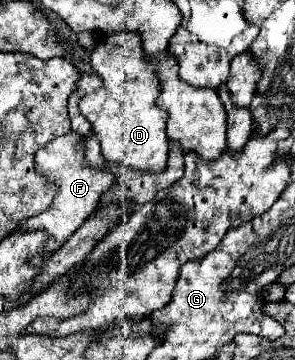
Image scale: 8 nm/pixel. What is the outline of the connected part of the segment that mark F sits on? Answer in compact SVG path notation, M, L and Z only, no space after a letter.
M69 131L67 135L61 135L53 141L49 141L43 149L37 151L35 157L35 167L41 175L49 177L51 181L55 181L55 185L59 187L53 203L39 215L23 221L19 225L19 229L23 231L35 231L39 227L43 227L49 233L49 241L45 245L45 253L53 253L57 251L69 235L75 233L75 229L97 209L101 197L117 185L117 175L109 173L109 171L101 171L101 169L91 169L85 161L85 139L87 137L79 137L75 131Z

